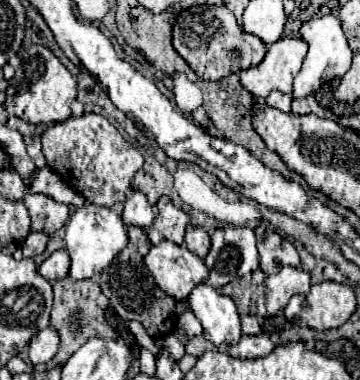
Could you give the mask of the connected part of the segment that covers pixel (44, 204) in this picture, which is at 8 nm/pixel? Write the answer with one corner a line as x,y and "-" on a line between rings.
26,192
24,204
32,214
32,230
44,230
48,234
54,234
58,228
62,228
68,222
70,208
46,194

